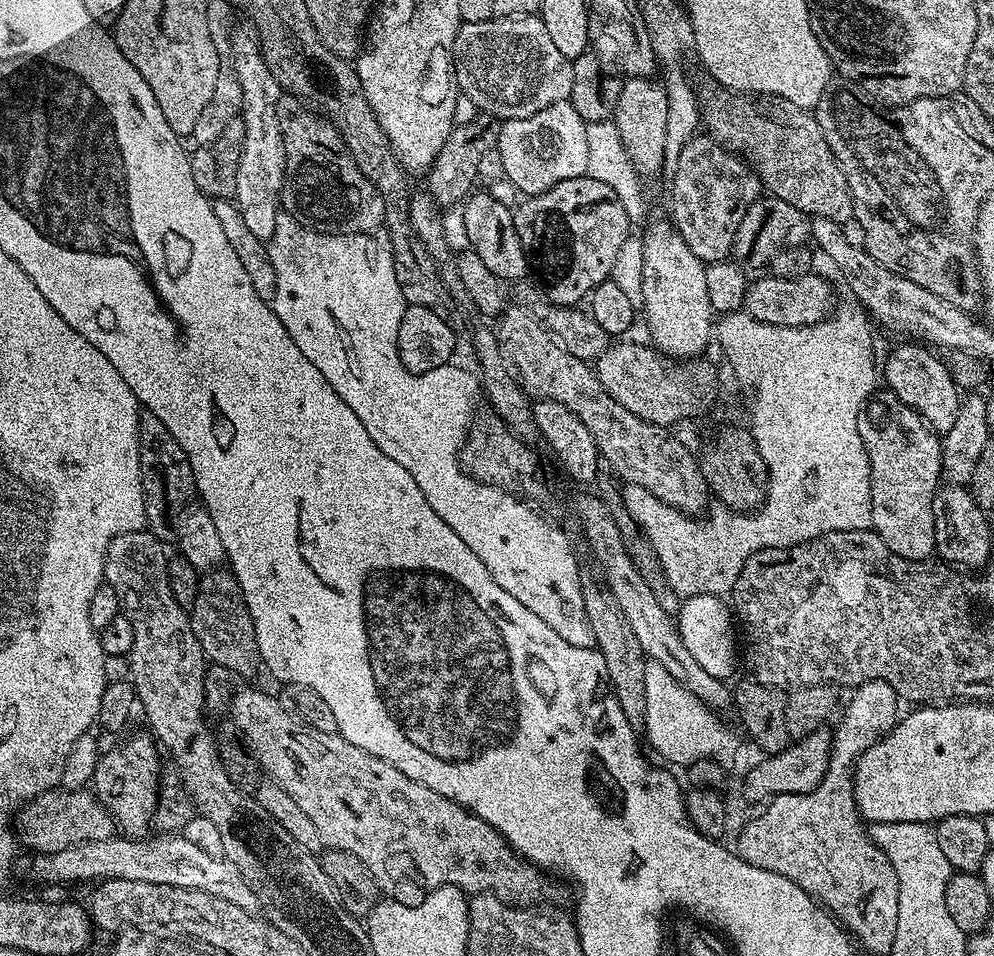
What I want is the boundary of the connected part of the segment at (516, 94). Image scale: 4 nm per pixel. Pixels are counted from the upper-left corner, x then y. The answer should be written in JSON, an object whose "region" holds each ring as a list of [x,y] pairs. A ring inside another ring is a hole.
{"region":[[[535,15],[461,23],[452,48],[452,71],[463,99],[497,121],[530,118],[572,95],[572,60],[564,57],[548,28]]]}

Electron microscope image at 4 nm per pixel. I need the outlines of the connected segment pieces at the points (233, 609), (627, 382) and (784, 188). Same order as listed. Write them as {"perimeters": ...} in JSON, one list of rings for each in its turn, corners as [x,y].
{"perimeters":[[[[213,570],[201,575],[190,617],[194,636],[201,643],[205,657],[216,656],[220,664],[228,664],[228,668],[236,668],[236,672],[244,672],[244,676],[256,676],[260,684],[268,684],[268,688],[272,688],[272,680],[260,671],[260,656],[256,656],[256,644],[252,644],[256,627],[244,601],[244,589],[231,571]]],[[[613,343],[595,361],[594,371],[608,396],[626,406],[630,414],[658,426],[676,426],[682,415],[698,408],[696,392],[687,381],[672,373],[671,359],[665,358],[655,347],[645,344]]],[[[707,74],[695,78],[694,89],[707,135],[727,152],[740,157],[756,173],[761,185],[773,192],[775,199],[802,210],[809,217],[830,218],[830,222],[841,226],[853,219],[854,201],[848,179],[811,111],[779,98],[757,98],[734,92]]]]}

